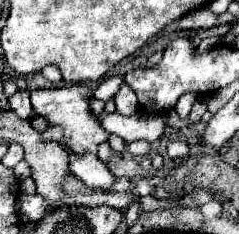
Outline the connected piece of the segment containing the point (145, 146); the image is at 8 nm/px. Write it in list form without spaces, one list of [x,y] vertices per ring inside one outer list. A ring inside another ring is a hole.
[[[144,140],[130,142],[126,148],[128,148],[128,152],[130,152],[132,156],[138,156],[138,158],[144,158],[144,156],[148,156],[148,154],[150,154],[150,144],[148,144],[148,142],[144,142]]]

